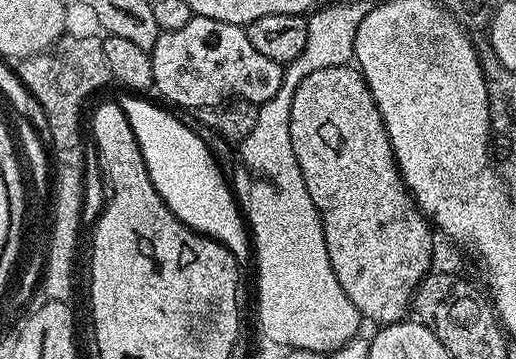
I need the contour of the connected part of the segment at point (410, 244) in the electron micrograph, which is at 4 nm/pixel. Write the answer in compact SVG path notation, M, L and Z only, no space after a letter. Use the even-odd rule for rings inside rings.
M356 67L315 70L299 82L291 102L291 150L295 150L295 162L299 162L303 182L307 182L307 194L321 214L327 258L331 258L335 278L339 278L347 298L355 302L366 321L374 320L374 325L406 319L414 292L431 268L434 233L401 180L379 106L375 106L375 98L371 98L371 90Z

